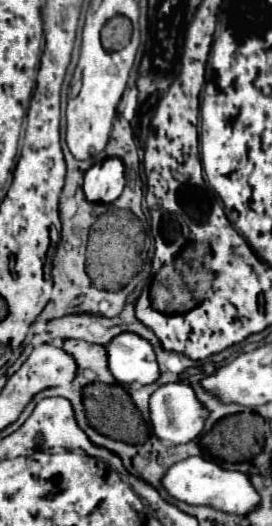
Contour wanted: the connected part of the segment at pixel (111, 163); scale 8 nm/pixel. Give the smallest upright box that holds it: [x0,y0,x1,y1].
[83,157,125,203]

